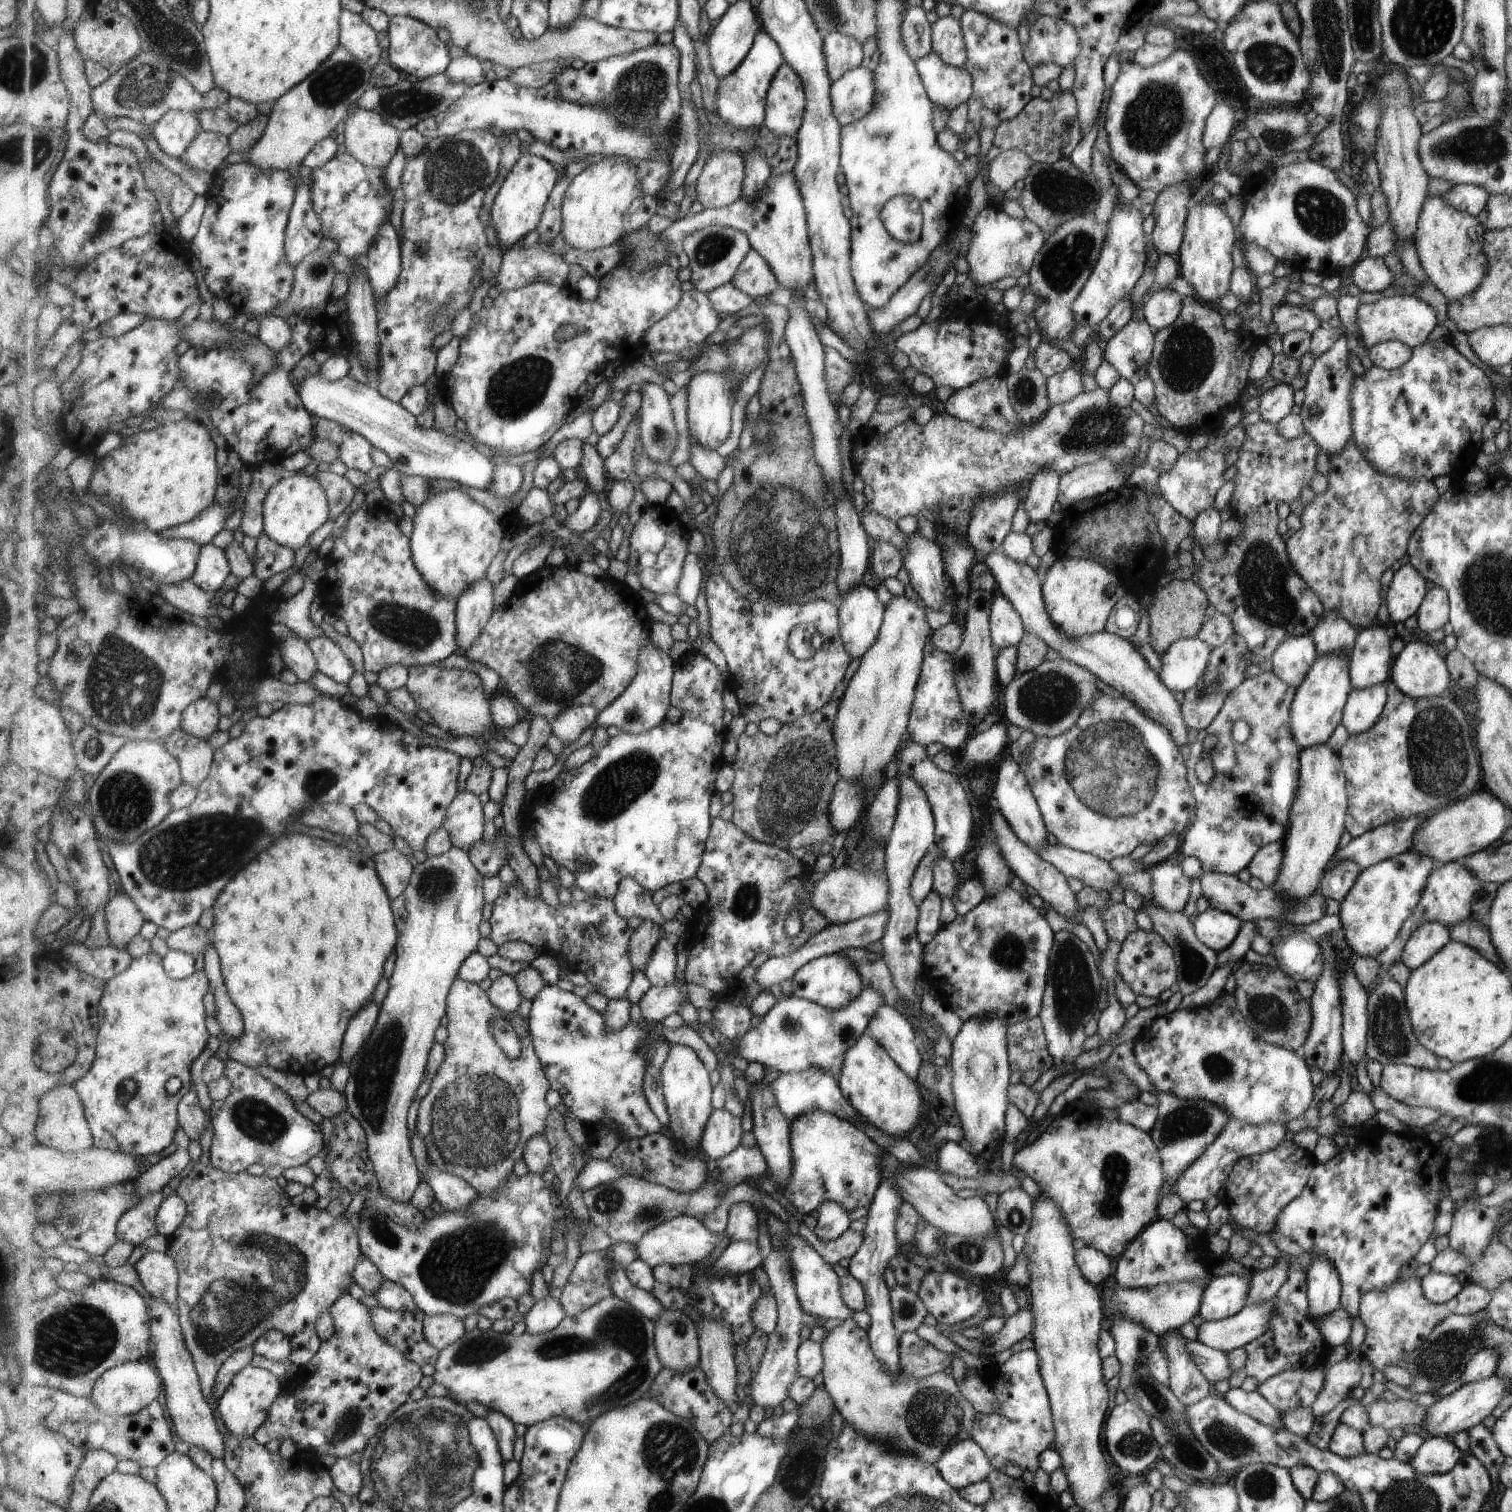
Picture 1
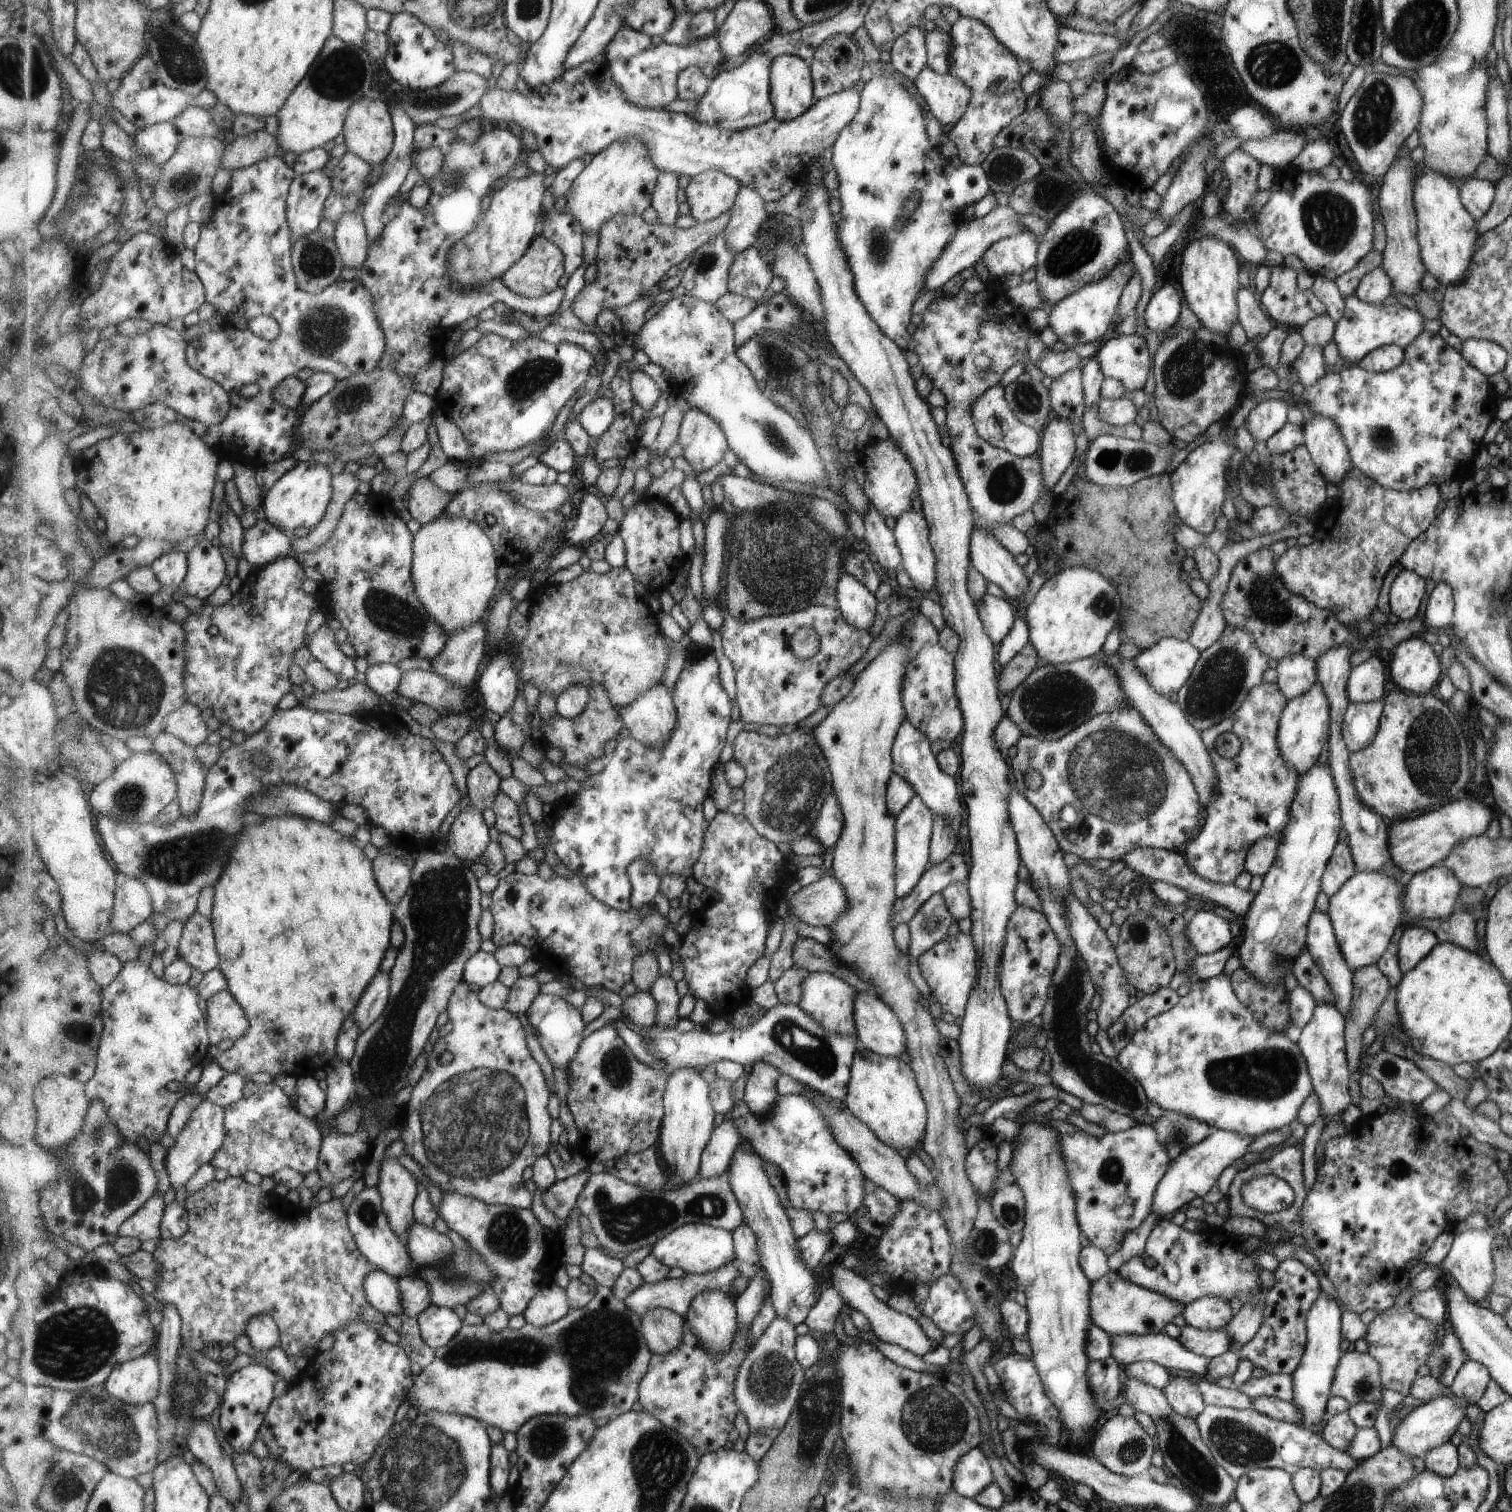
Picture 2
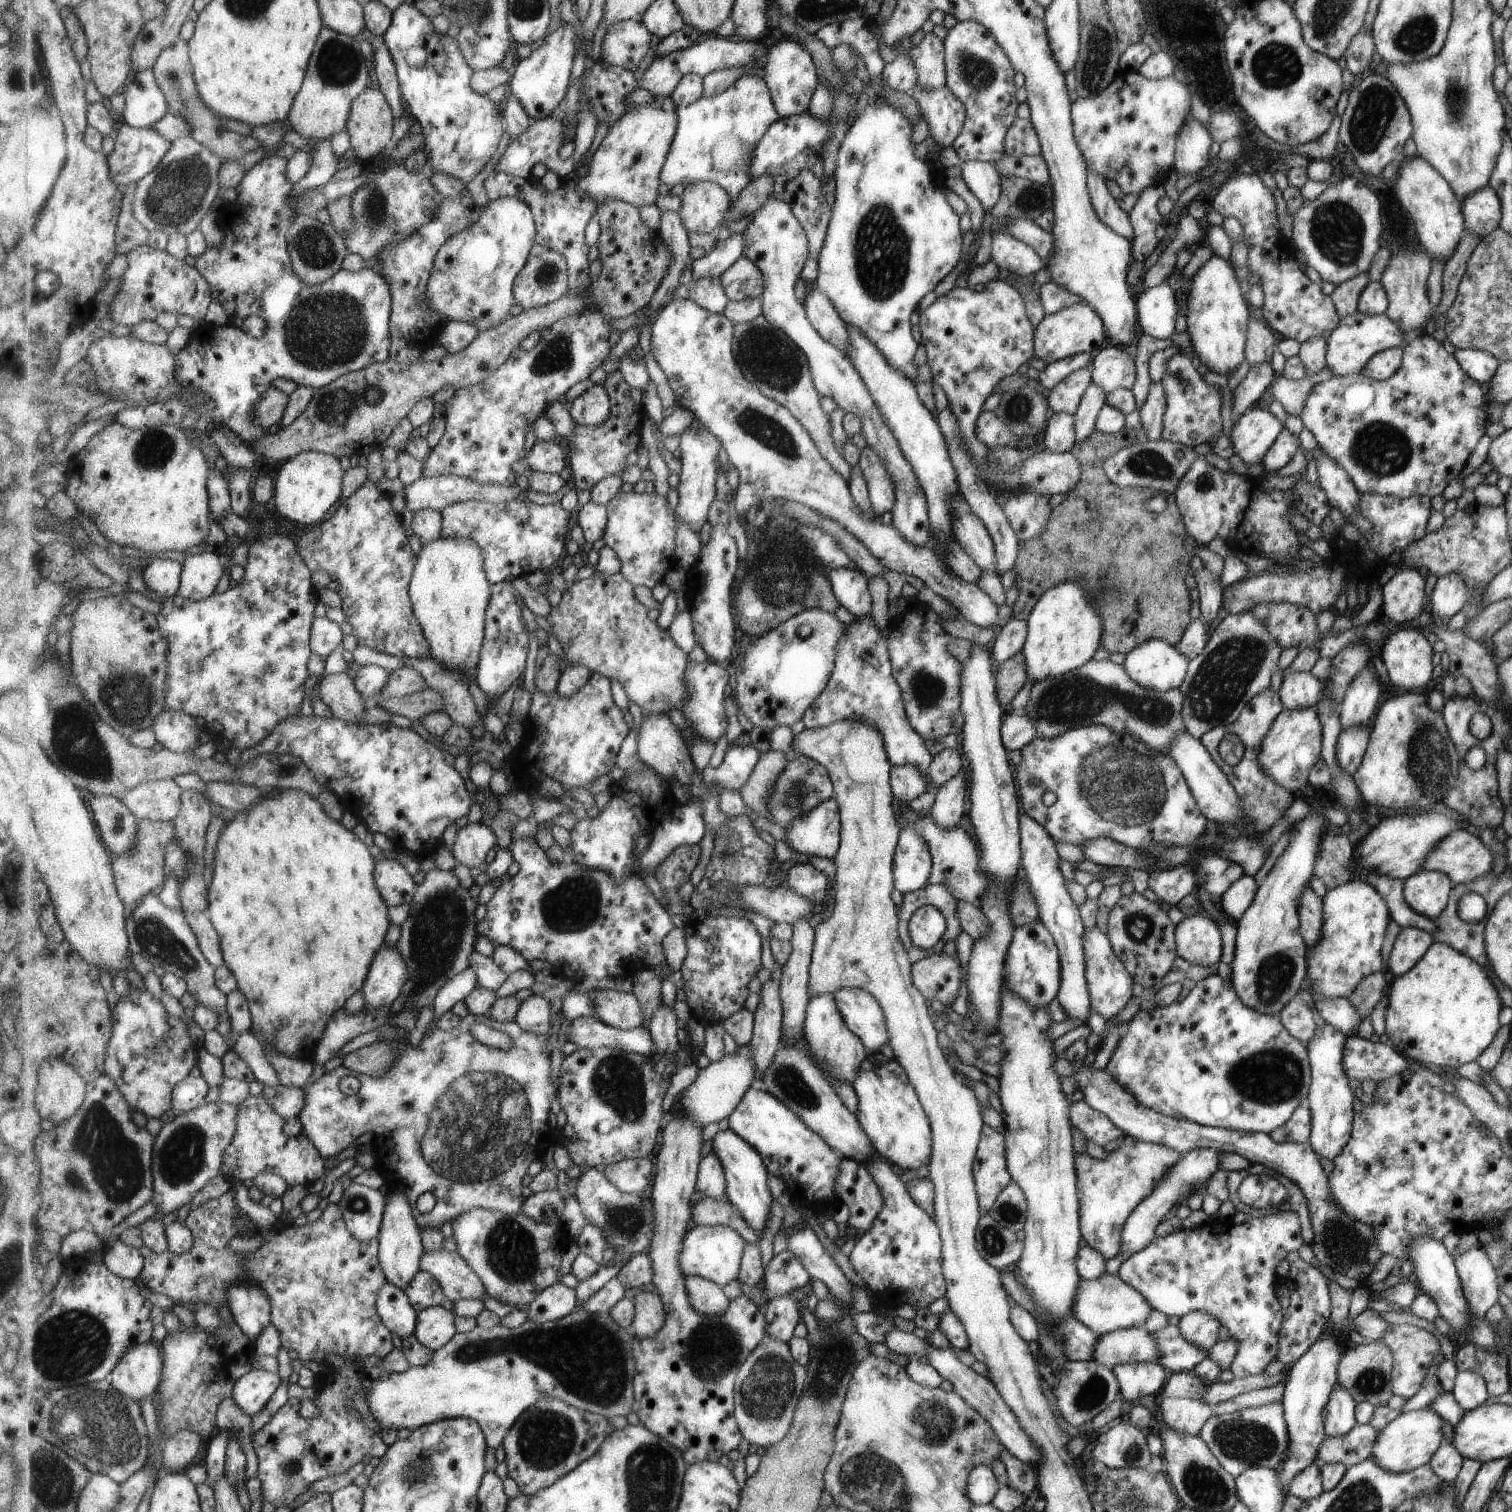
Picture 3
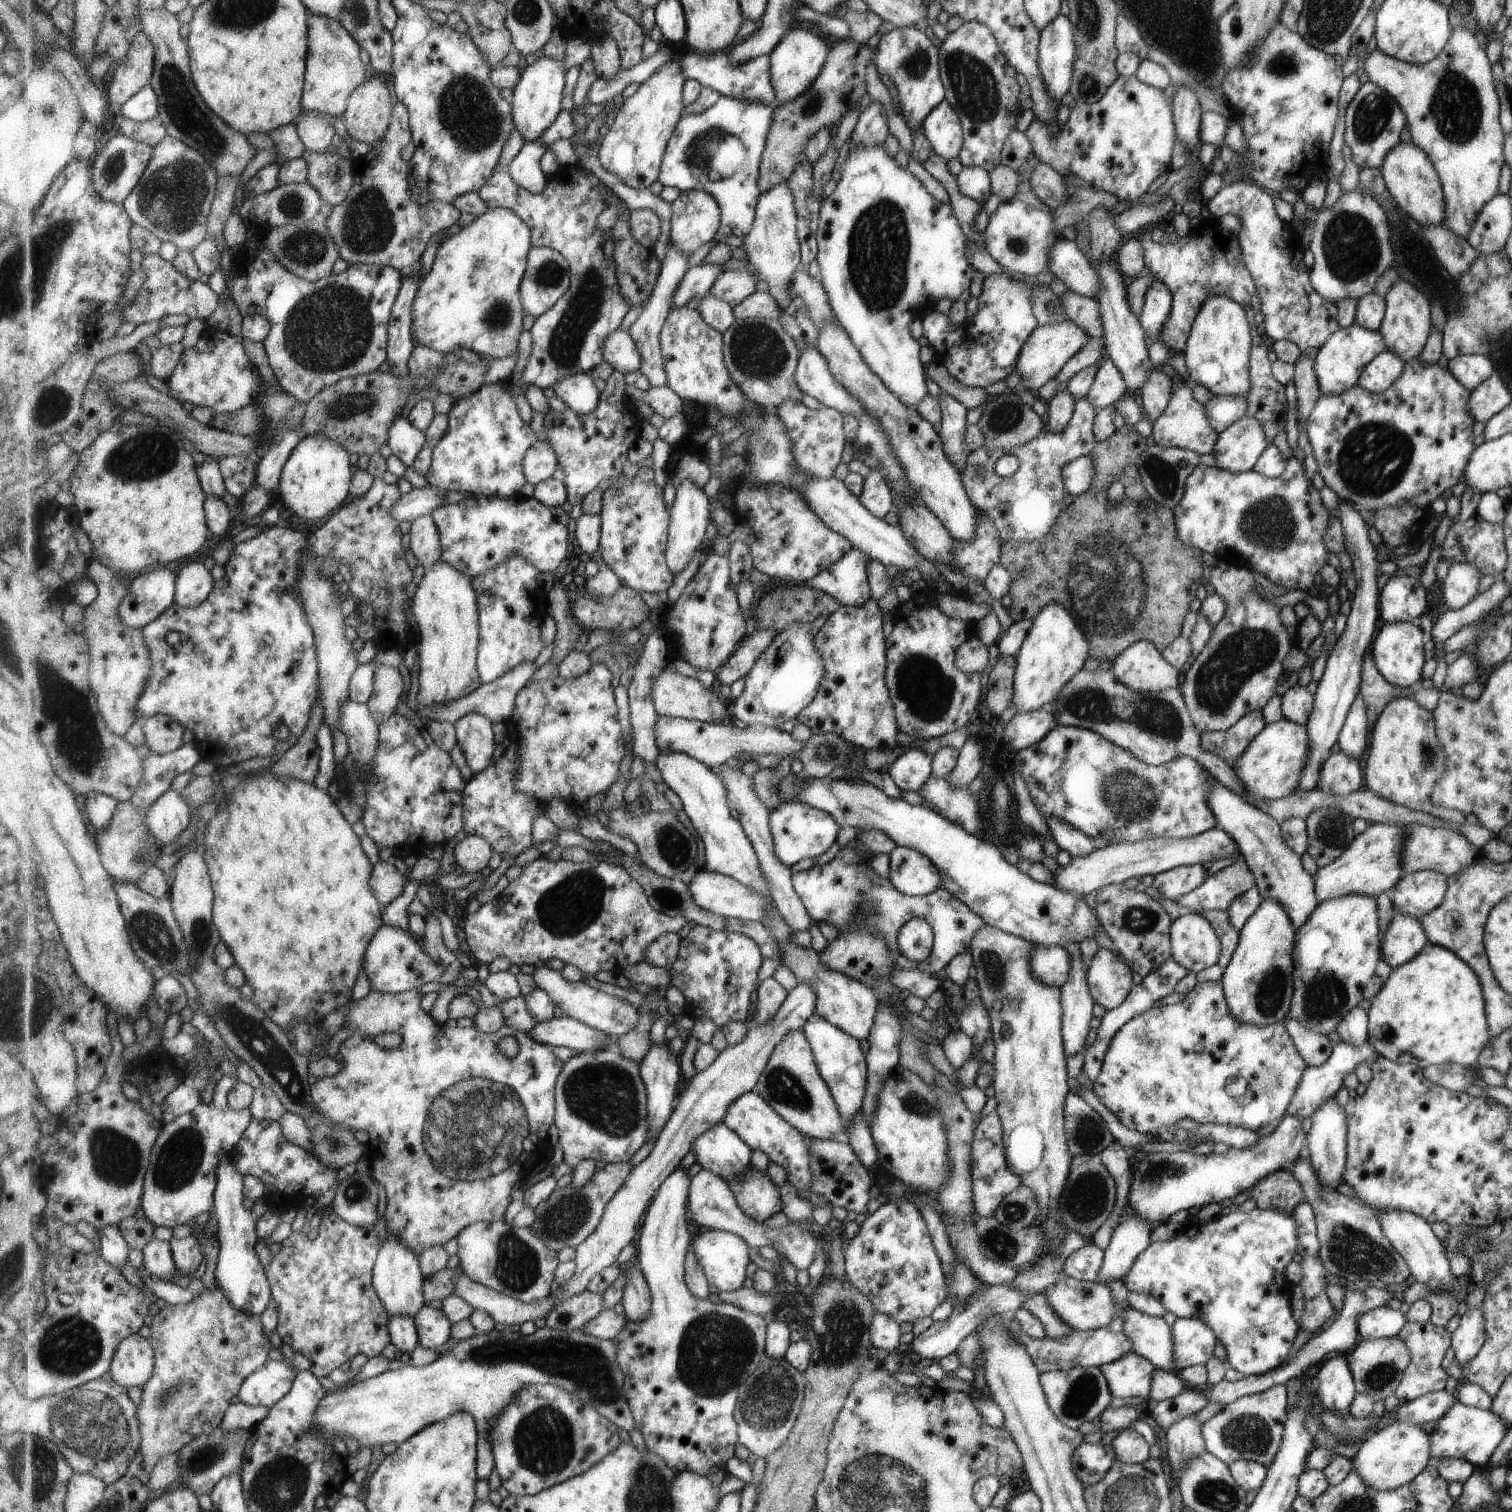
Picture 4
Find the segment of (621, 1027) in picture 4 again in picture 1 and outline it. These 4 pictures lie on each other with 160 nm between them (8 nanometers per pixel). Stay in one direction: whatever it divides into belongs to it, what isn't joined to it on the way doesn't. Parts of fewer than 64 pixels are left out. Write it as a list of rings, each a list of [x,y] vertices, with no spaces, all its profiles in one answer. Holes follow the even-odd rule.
[[[687,981],[684,982],[683,986],[677,986],[675,983],[666,987],[653,985],[640,1002],[644,1018],[651,1023],[661,1022],[669,1014],[677,1012],[679,1006],[689,998],[686,984]]]

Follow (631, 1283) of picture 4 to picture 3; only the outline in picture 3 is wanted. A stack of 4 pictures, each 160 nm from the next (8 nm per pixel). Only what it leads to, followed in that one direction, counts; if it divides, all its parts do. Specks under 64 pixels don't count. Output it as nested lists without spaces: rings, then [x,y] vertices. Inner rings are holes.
[[[652,1287],[639,1288],[632,1293],[637,1304],[637,1314],[632,1328],[639,1340],[655,1338],[667,1322],[667,1308],[661,1296]]]

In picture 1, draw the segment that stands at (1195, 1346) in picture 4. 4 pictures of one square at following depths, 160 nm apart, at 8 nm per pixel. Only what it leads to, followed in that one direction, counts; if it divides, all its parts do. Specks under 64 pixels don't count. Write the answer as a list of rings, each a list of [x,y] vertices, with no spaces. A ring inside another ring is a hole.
[[[1240,1274],[1211,1277],[1203,1289],[1197,1315],[1203,1321],[1216,1321],[1238,1313],[1245,1306],[1247,1278]]]

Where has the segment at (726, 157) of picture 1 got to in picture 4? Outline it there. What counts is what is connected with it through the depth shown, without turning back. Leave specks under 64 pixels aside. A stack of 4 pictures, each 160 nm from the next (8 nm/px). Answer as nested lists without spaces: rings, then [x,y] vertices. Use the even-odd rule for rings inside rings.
[[[689,190],[682,192],[681,197],[673,203],[672,240],[679,250],[687,250],[693,254],[695,250],[704,248],[709,240],[716,238],[721,228],[723,210],[713,194],[703,190]]]

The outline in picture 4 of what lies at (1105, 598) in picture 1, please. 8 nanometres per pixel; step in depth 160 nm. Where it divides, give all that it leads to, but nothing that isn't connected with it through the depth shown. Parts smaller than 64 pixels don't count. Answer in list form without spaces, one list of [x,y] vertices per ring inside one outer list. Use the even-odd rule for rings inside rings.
[[[1057,602],[1043,606],[1033,618],[1031,629],[1015,655],[1014,697],[1011,705],[1016,706],[1019,713],[1044,707],[1047,702],[1055,700],[1067,680],[1071,680],[1082,669],[1089,653],[1087,636],[1075,624],[1069,608]]]

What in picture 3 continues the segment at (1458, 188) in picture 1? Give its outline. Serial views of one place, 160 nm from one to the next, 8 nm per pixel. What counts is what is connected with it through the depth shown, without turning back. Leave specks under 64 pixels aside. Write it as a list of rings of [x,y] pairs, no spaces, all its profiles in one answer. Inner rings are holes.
[[[1489,185],[1471,192],[1463,198],[1462,214],[1466,223],[1466,232],[1477,234],[1479,238],[1487,236],[1497,228],[1501,206],[1495,192]]]

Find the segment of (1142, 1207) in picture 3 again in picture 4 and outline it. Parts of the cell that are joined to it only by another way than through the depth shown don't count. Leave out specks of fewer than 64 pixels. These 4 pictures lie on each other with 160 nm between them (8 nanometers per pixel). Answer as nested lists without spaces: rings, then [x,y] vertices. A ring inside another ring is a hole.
[[[1135,1214],[1119,1222],[1113,1228],[1109,1244],[1103,1251],[1103,1260],[1096,1281],[1106,1283],[1109,1280],[1121,1281],[1121,1278],[1125,1278],[1139,1254],[1150,1245],[1149,1236],[1153,1227],[1153,1224],[1137,1218]]]

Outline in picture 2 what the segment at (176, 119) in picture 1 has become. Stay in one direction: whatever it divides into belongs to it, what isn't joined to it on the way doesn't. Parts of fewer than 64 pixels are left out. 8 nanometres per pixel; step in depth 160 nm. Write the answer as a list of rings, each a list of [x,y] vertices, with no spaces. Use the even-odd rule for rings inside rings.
[[[164,122],[139,129],[133,139],[140,155],[163,166],[174,156],[184,137],[172,122]]]

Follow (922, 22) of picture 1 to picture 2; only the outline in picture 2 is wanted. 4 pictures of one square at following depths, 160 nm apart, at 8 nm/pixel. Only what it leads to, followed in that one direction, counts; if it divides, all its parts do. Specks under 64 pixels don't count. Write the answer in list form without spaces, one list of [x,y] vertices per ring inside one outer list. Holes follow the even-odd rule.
[[[917,25],[895,40],[890,51],[890,64],[897,73],[913,80],[926,65],[925,35]]]

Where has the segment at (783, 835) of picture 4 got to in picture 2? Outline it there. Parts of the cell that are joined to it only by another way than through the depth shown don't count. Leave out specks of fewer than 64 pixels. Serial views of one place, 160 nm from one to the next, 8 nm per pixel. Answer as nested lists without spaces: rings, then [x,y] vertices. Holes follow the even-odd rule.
[[[831,792],[826,798],[822,813],[819,815],[816,824],[813,825],[809,835],[817,839],[824,849],[831,848],[837,844],[842,828],[842,809],[839,806],[838,799]]]

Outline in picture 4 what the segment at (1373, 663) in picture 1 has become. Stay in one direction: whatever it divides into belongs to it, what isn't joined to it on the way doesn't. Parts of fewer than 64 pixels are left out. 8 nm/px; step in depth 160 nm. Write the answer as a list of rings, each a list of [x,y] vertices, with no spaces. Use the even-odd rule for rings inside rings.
[[[1357,694],[1345,714],[1345,721],[1341,726],[1337,740],[1337,744],[1347,756],[1359,759],[1363,750],[1367,750],[1368,726],[1365,702]]]

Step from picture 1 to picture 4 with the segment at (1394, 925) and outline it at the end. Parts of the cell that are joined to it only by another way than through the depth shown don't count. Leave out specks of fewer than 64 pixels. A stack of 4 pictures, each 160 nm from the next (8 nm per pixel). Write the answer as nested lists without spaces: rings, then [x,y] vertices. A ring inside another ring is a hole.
[[[1343,894],[1323,900],[1309,920],[1297,928],[1293,952],[1295,990],[1289,1018],[1319,1034],[1335,1031],[1337,1022],[1361,1000],[1361,990],[1373,977],[1379,954],[1382,946],[1375,897]]]

